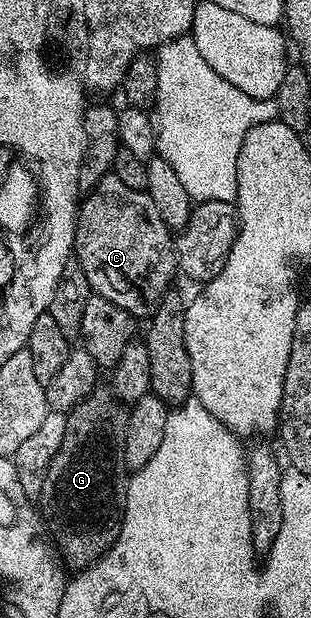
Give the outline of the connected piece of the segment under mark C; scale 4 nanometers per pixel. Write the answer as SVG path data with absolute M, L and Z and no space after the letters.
M115 175L104 176L93 191L80 201L77 209L77 229L73 235L75 259L80 264L83 274L87 274L90 289L96 295L115 302L123 310L127 310L134 318L149 318L166 299L169 283L173 275L178 275L177 249L175 236L159 218L159 210L155 202L151 202L146 191L131 190L131 186L119 182Z

